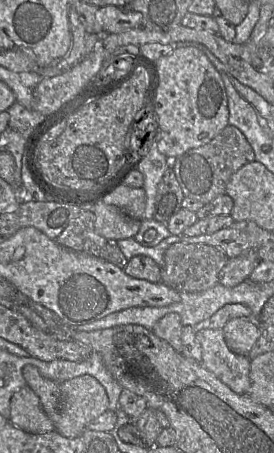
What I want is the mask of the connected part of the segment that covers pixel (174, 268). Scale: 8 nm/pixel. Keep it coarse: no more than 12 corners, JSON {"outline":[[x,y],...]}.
{"outline":[[177,242],[164,253],[161,282],[178,292],[219,283],[226,254]]}

